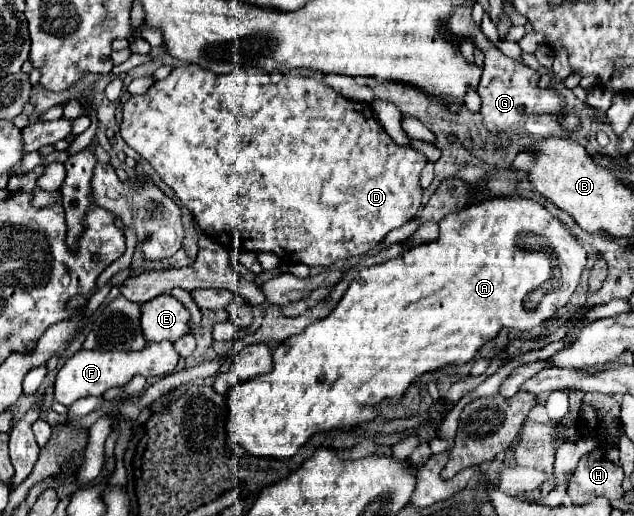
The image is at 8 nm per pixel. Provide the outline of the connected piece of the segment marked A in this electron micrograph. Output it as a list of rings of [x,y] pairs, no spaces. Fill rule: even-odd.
[[[491,198],[491,200],[483,200],[483,202],[475,202],[469,204],[463,210],[457,210],[447,214],[441,222],[439,222],[439,238],[435,242],[427,242],[427,244],[419,244],[413,248],[407,248],[399,258],[395,260],[387,260],[383,264],[371,266],[371,268],[363,268],[355,280],[351,282],[351,286],[347,288],[347,292],[343,294],[341,302],[335,306],[335,310],[323,318],[317,320],[313,324],[309,324],[301,334],[287,338],[283,344],[279,344],[273,350],[273,370],[261,376],[255,376],[247,382],[241,382],[235,385],[231,390],[231,394],[227,394],[227,407],[229,412],[229,442],[241,446],[245,452],[253,454],[253,456],[275,456],[275,458],[291,458],[297,452],[297,446],[303,446],[313,434],[317,432],[325,432],[331,428],[353,428],[361,422],[369,422],[375,418],[377,412],[367,412],[365,408],[375,408],[383,398],[399,398],[407,386],[411,382],[415,382],[421,374],[425,372],[433,372],[437,368],[443,368],[447,364],[463,364],[469,362],[477,350],[491,338],[495,338],[499,334],[501,328],[515,328],[519,332],[529,332],[535,326],[539,326],[543,320],[553,318],[553,314],[565,306],[581,278],[581,272],[585,268],[587,262],[587,254],[585,248],[577,244],[577,240],[565,230],[565,226],[553,218],[549,214],[549,210],[545,206],[541,206],[535,200],[527,200],[527,198]]]

